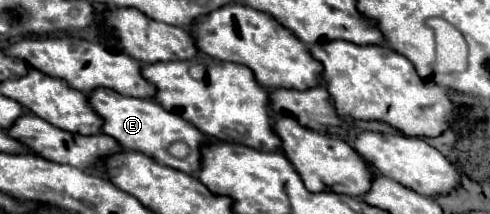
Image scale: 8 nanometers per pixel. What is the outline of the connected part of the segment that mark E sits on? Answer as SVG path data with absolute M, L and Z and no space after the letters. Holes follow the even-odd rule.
M98 87L90 93L88 97L88 105L96 111L96 115L104 121L102 123L102 133L112 137L114 141L118 141L124 149L128 151L138 151L148 155L150 159L164 163L172 169L184 171L188 175L196 173L200 167L200 143L206 139L194 125L190 125L188 121L184 121L182 117L178 117L176 113L170 113L166 109L162 109L156 101L152 99L136 99L136 97L124 97L112 89L104 89ZM176 141L184 141L190 147L188 157L178 159L174 155L170 155L170 145Z

